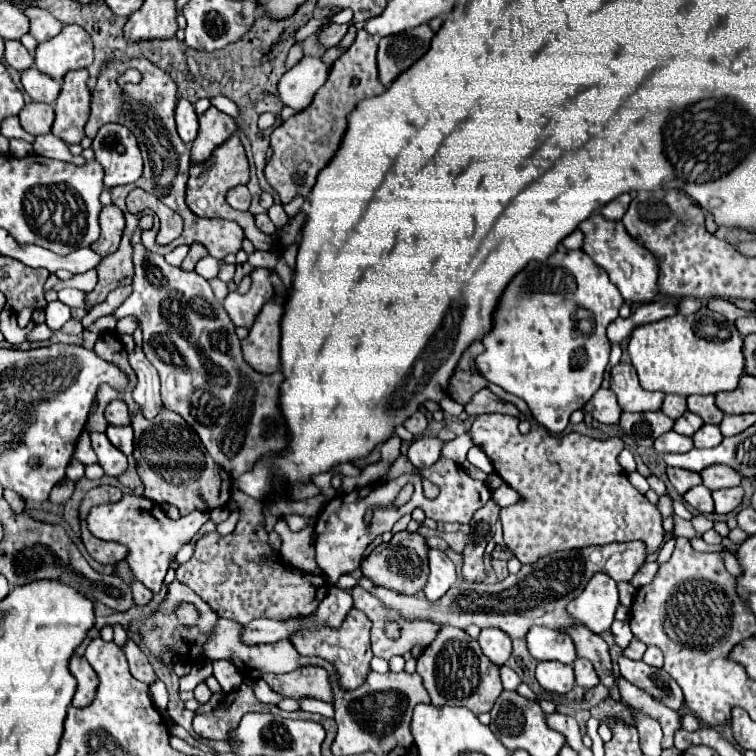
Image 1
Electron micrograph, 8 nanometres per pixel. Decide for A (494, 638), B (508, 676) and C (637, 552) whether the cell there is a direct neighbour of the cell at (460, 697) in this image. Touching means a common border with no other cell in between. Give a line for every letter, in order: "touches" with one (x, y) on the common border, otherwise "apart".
A: touches (484, 655)
B: touches (499, 679)
C: touches (455, 626)

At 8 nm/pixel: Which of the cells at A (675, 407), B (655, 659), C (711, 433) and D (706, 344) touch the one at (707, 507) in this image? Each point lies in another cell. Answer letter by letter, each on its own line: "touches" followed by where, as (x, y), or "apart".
A: apart
B: apart
C: apart
D: apart

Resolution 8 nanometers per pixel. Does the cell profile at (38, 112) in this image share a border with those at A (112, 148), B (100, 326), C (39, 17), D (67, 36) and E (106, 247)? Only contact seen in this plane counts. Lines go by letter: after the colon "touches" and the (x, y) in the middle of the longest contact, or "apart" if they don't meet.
A: apart
B: apart
C: apart
D: apart
E: apart

